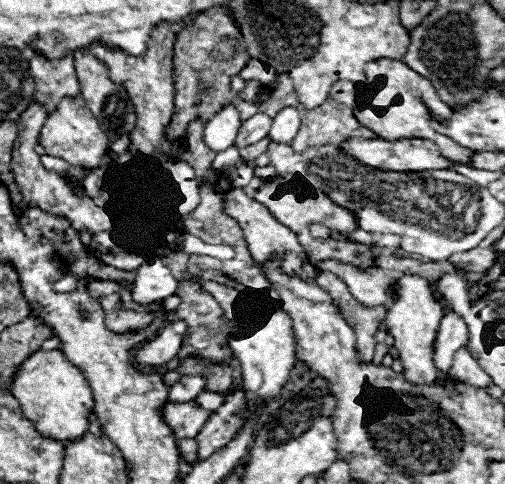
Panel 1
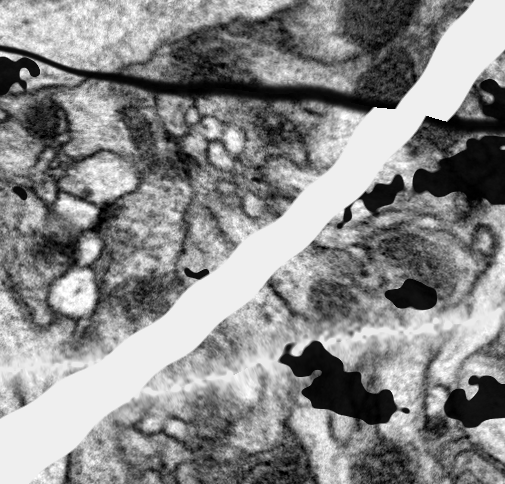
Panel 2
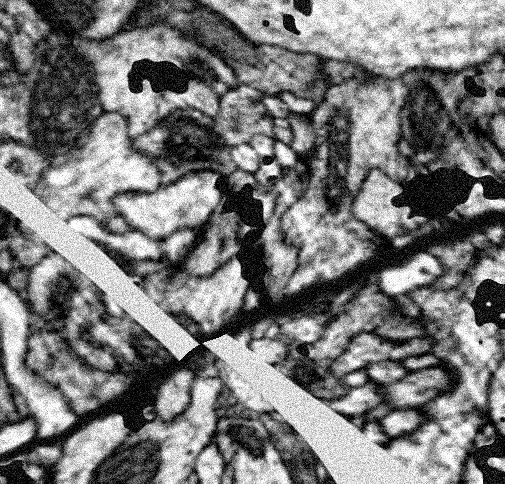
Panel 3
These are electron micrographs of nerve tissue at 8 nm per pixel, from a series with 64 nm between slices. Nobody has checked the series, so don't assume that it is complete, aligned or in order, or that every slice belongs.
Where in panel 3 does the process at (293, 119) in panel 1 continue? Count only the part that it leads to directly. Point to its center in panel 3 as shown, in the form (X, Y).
(246, 160)

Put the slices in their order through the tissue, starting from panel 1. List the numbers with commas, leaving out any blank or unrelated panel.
1, 2, 3

